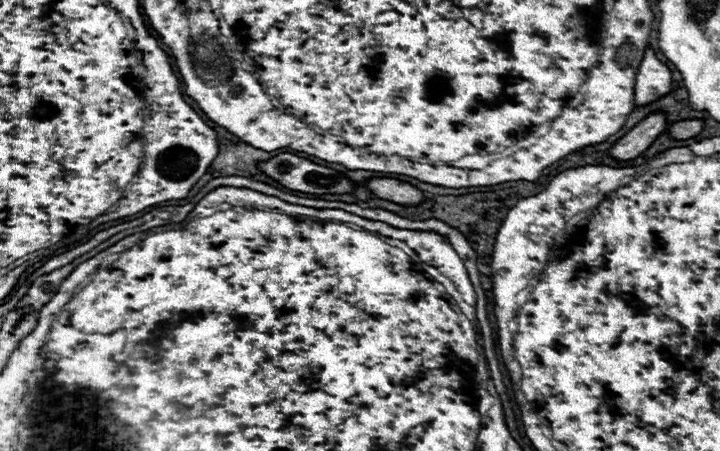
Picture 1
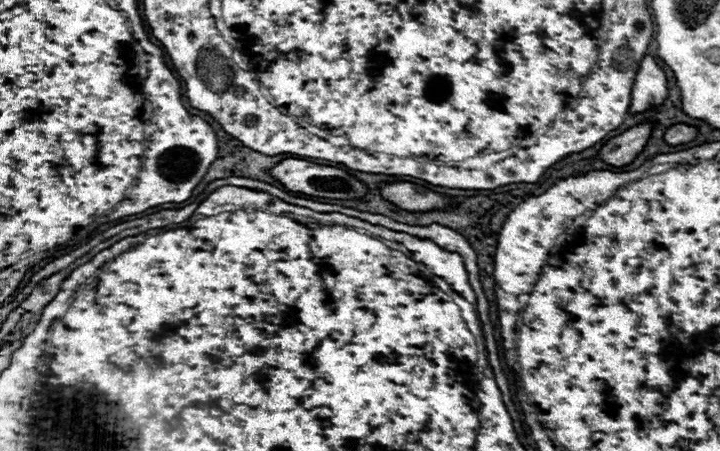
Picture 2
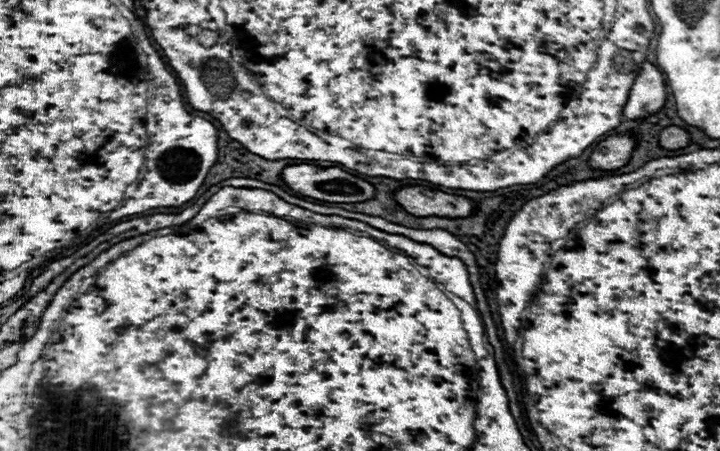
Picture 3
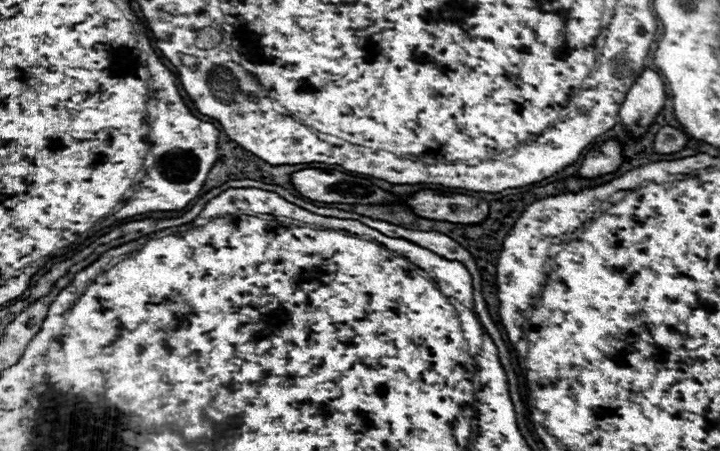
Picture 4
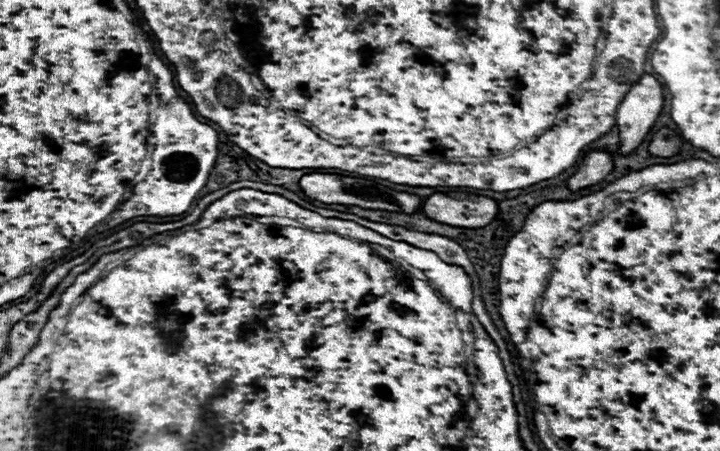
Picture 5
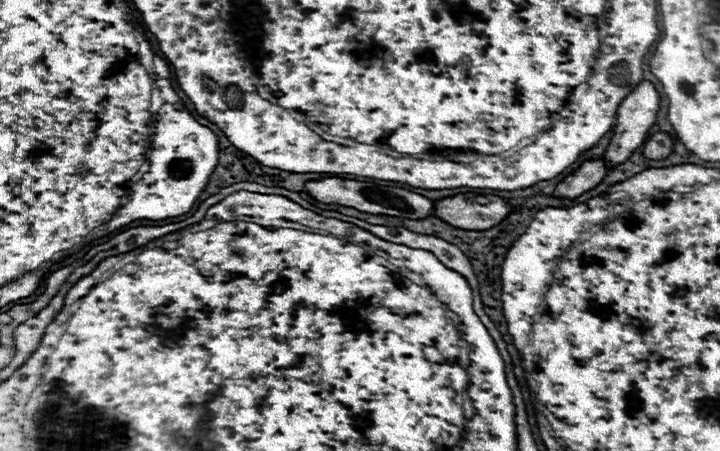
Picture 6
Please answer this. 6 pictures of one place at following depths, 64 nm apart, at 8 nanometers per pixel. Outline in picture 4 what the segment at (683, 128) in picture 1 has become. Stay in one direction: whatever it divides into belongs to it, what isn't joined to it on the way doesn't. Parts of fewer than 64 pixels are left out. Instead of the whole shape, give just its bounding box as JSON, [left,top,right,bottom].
[654,126,688,154]

